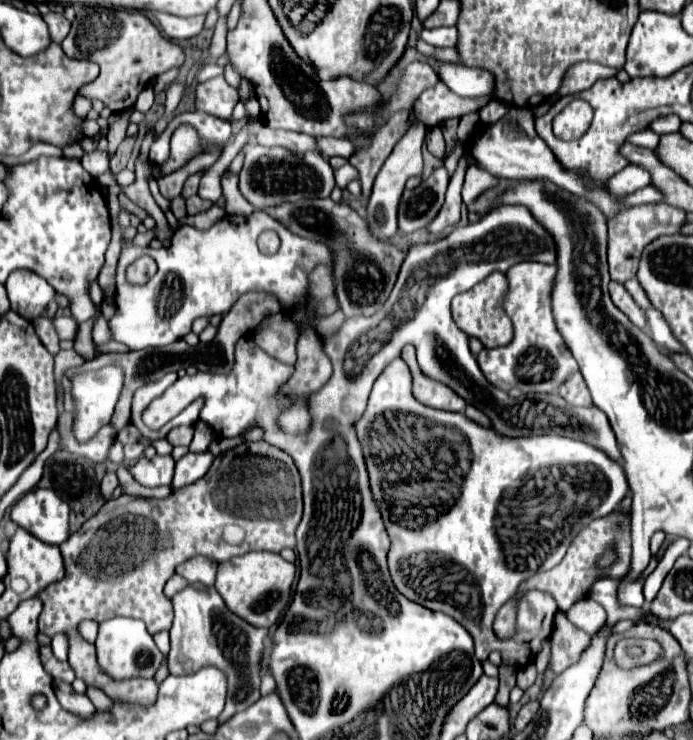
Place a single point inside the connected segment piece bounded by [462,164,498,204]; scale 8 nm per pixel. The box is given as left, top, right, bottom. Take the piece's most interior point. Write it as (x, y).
(478, 180)

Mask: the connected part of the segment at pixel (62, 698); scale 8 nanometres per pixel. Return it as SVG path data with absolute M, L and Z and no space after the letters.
M56 682L56 696L58 696L58 702L62 704L62 708L66 708L68 712L76 712L84 718L92 716L92 710L96 710L86 694L76 694L72 690L72 686L66 682Z

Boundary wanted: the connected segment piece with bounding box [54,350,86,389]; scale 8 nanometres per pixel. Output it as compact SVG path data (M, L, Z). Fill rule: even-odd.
M60 350L55 356L54 376L56 387L61 387L60 378L62 378L62 372L68 370L68 368L76 368L76 366L82 366L86 362L84 356L80 356L76 350Z

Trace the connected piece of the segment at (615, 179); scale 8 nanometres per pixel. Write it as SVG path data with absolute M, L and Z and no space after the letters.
M630 164L622 172L614 174L606 184L608 184L608 190L614 192L616 196L626 196L640 188L646 188L650 182L652 182L652 176L648 170L644 170L642 166Z

